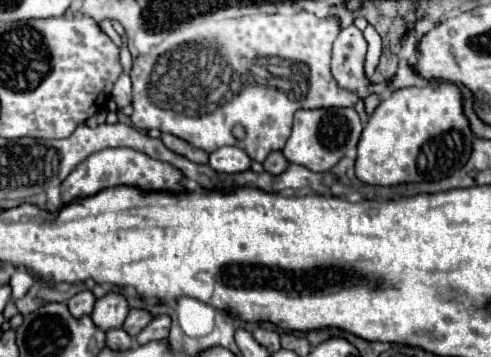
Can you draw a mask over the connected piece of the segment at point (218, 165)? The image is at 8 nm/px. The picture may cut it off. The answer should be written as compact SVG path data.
M221 147L217 151L213 151L209 155L209 165L217 171L217 173L227 173L227 175L233 175L233 173L243 173L249 169L251 165L251 159L249 155L239 149L239 147Z

